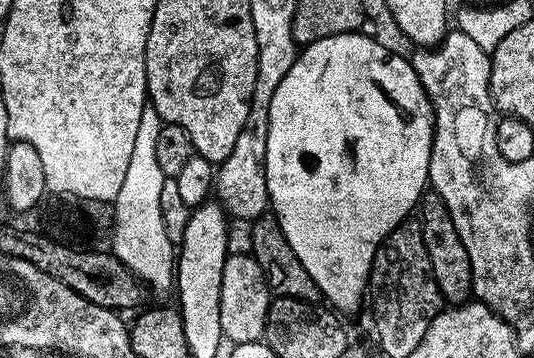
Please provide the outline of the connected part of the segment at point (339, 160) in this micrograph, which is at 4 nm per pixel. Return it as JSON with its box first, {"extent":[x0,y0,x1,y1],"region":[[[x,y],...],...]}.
{"extent":[266,31,434,312],"region":[[[361,31],[345,32],[332,38],[320,38],[320,42],[305,45],[298,57],[292,62],[288,74],[284,74],[284,82],[276,86],[276,94],[272,94],[272,102],[268,110],[268,150],[266,151],[266,185],[270,195],[269,207],[277,216],[284,234],[288,238],[288,246],[296,250],[296,258],[312,274],[312,282],[316,282],[319,293],[326,296],[325,303],[331,309],[342,312],[354,312],[363,307],[364,297],[370,282],[370,267],[374,261],[376,250],[384,242],[384,238],[392,230],[406,223],[410,212],[419,207],[420,201],[427,191],[430,179],[430,155],[432,154],[434,134],[434,112],[429,96],[421,85],[411,61],[398,52],[389,52],[378,40],[370,36],[362,36]]]}

